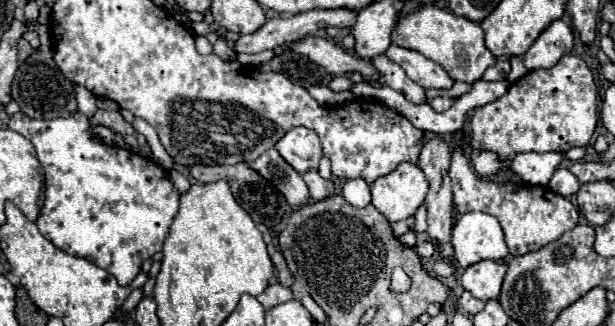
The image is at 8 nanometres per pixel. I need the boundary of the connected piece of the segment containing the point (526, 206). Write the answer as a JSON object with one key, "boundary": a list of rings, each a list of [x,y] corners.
{"boundary":[[[456,149],[452,153],[450,179],[452,179],[456,211],[460,215],[470,211],[486,211],[494,215],[504,229],[506,243],[512,255],[524,255],[524,253],[542,249],[544,245],[556,241],[566,231],[574,229],[580,217],[576,205],[570,199],[554,193],[550,187],[514,183],[514,181],[494,183],[494,181],[478,179],[478,173],[470,167],[468,157],[464,155],[462,149]]]}

